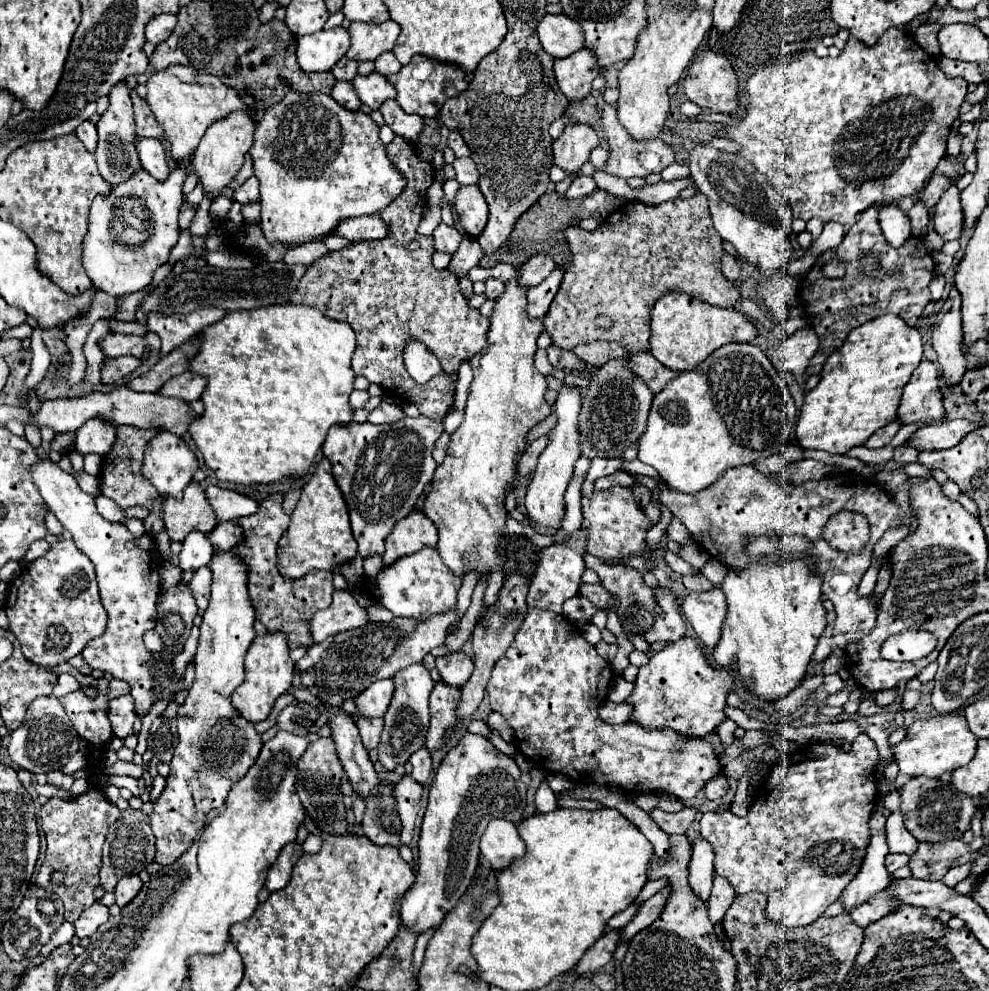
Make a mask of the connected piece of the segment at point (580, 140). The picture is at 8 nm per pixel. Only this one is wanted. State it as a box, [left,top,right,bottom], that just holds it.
[553,124,599,174]

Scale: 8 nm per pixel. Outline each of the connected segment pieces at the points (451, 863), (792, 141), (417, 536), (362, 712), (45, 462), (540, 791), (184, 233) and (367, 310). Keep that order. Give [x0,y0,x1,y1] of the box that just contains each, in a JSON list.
[[401,732,527,934],[723,28,967,224],[383,510,437,566],[355,680,393,718],[31,458,161,714],[535,780,557,812],[167,230,195,266],[291,138,489,420]]

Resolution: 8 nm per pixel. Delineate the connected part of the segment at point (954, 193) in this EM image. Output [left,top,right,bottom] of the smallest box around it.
[933,186,963,240]

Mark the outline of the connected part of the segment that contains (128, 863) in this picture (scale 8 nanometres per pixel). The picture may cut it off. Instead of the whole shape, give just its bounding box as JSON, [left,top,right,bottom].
[99,808,155,892]

